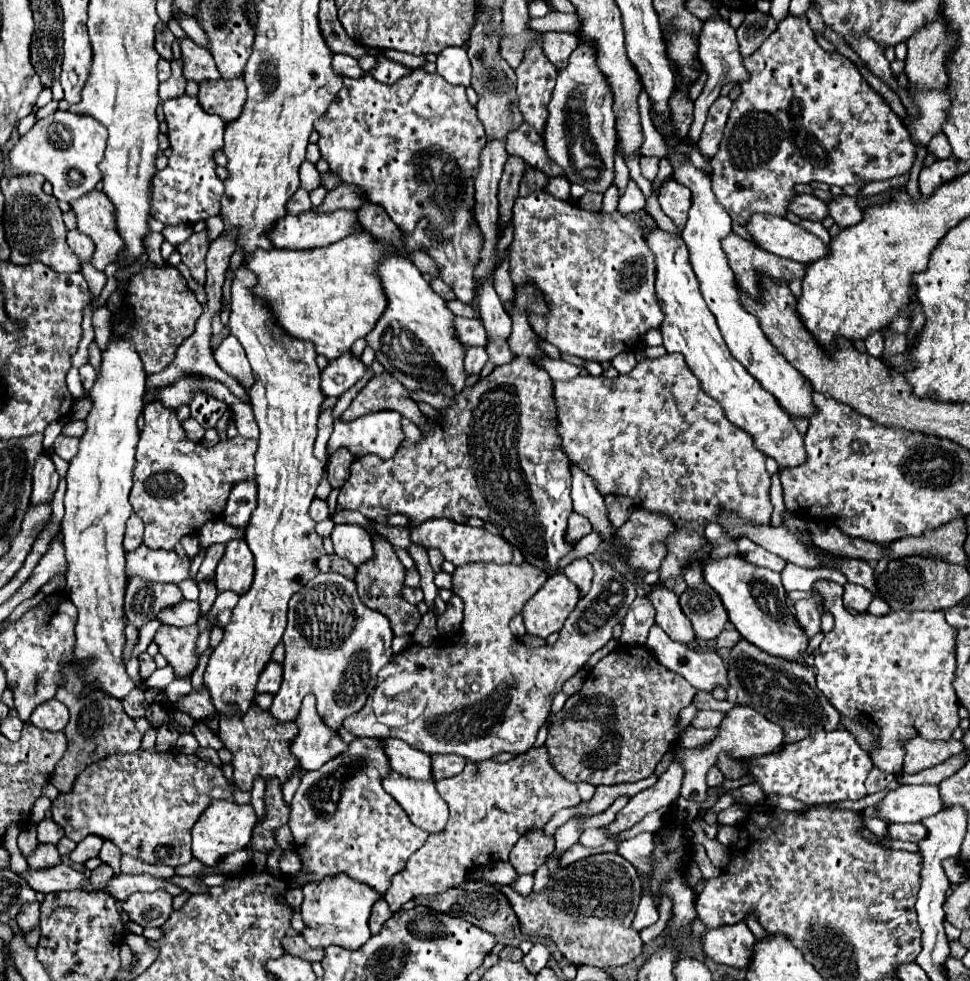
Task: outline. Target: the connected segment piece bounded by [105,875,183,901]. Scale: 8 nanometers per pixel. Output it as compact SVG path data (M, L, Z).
M119 875L119 877L113 877L105 887L105 891L113 893L119 901L125 901L129 895L137 891L157 891L157 889L169 891L169 895L173 897L183 893L179 885L171 883L169 879L157 879L153 875Z

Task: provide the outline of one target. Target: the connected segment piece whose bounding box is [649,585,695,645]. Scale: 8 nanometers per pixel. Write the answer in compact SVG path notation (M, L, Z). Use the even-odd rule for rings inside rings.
M655 585L651 595L649 595L653 607L657 609L657 625L677 643L693 643L695 635L693 635L693 625L689 623L689 619L685 617L685 613L679 607L679 599L673 591L669 591L663 585Z

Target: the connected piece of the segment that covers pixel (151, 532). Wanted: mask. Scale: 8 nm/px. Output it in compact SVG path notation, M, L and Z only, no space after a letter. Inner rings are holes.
M149 403L143 409L145 429L137 443L131 505L133 511L145 523L143 543L151 549L173 549L181 537L197 533L207 519L223 513L225 497L229 497L231 485L245 479L253 479L257 441L235 437L219 441L215 447L205 447L187 439L175 411L161 407L161 403Z

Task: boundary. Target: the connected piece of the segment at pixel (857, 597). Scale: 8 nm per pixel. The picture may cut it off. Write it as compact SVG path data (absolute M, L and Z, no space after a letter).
M847 583L845 585L845 593L843 593L843 605L849 609L855 609L855 611L867 611L867 605L873 601L873 595L861 587L861 585L855 585L855 583Z

